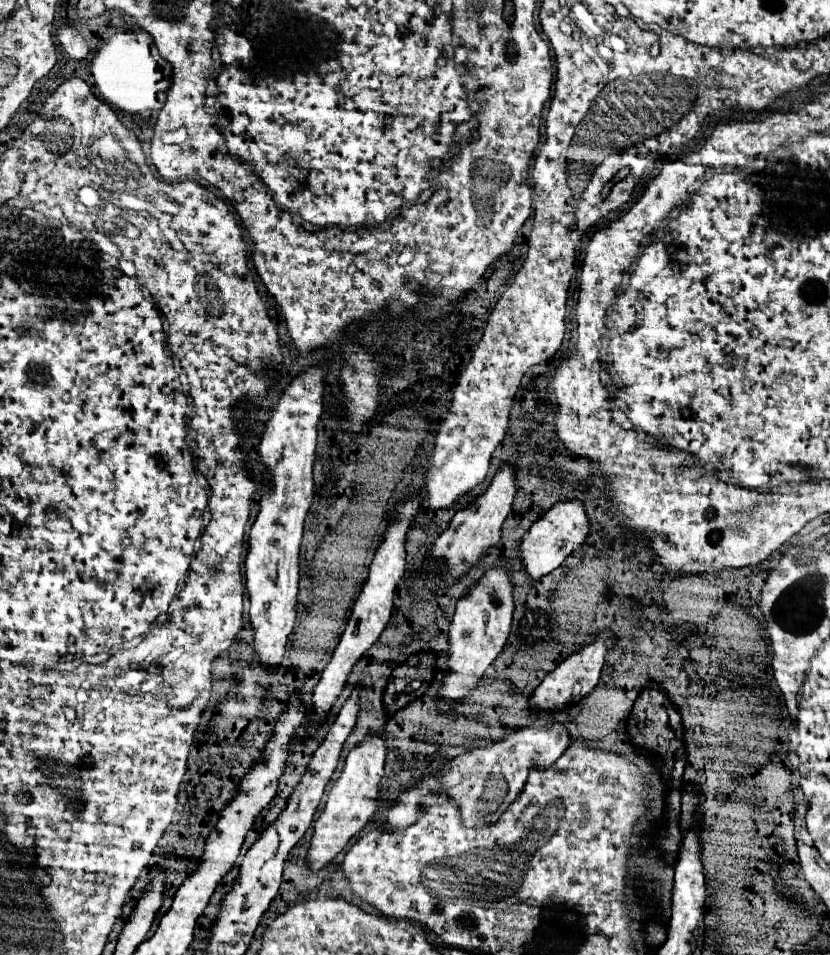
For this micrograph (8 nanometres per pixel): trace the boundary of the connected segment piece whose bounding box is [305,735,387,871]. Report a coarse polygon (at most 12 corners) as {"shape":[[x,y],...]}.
{"shape":[[385,739],[347,755],[305,857],[327,867],[377,809]]}

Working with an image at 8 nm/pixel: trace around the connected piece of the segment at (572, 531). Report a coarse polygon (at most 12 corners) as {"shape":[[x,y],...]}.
{"shape":[[579,501],[555,503],[525,533],[529,579],[557,569],[589,533]]}

